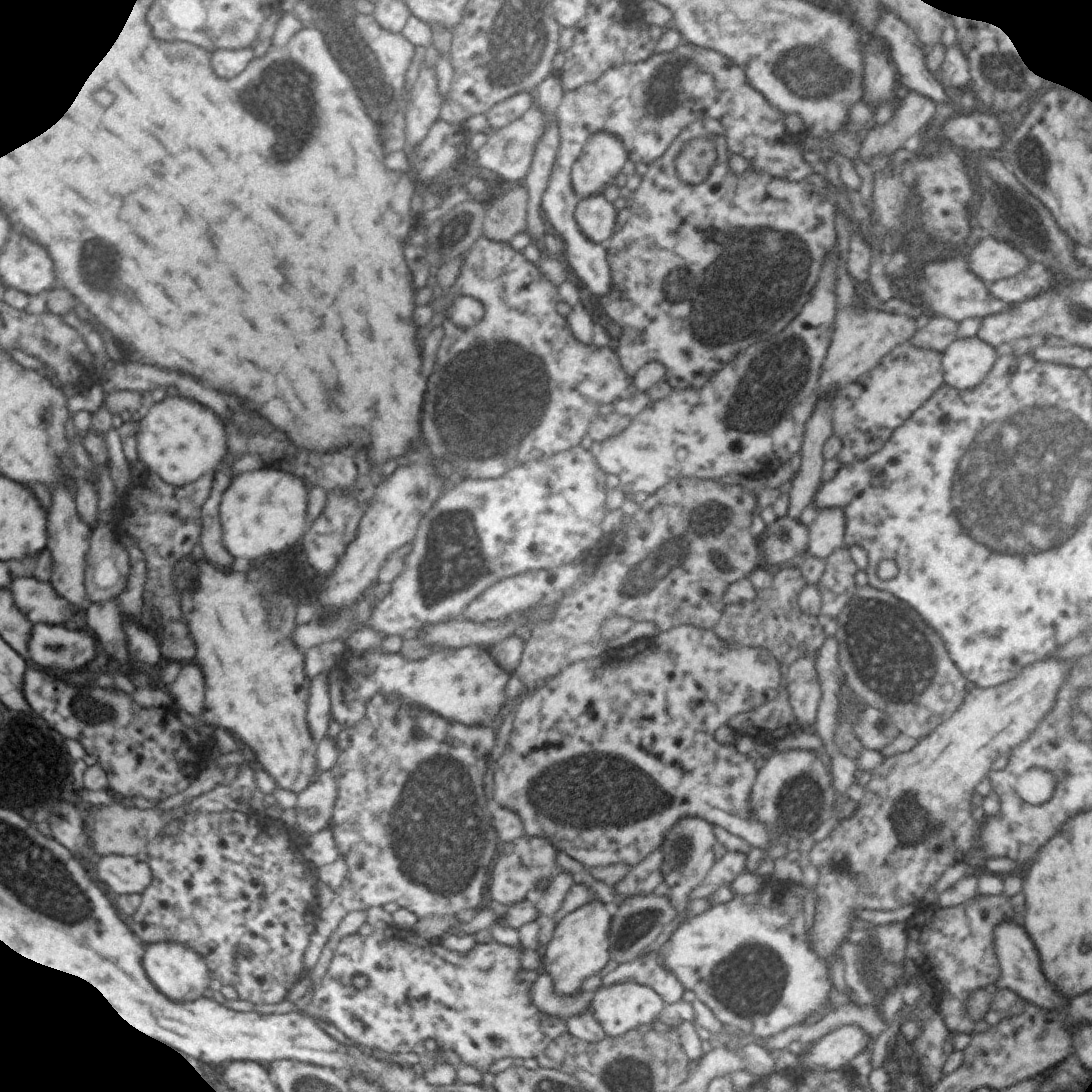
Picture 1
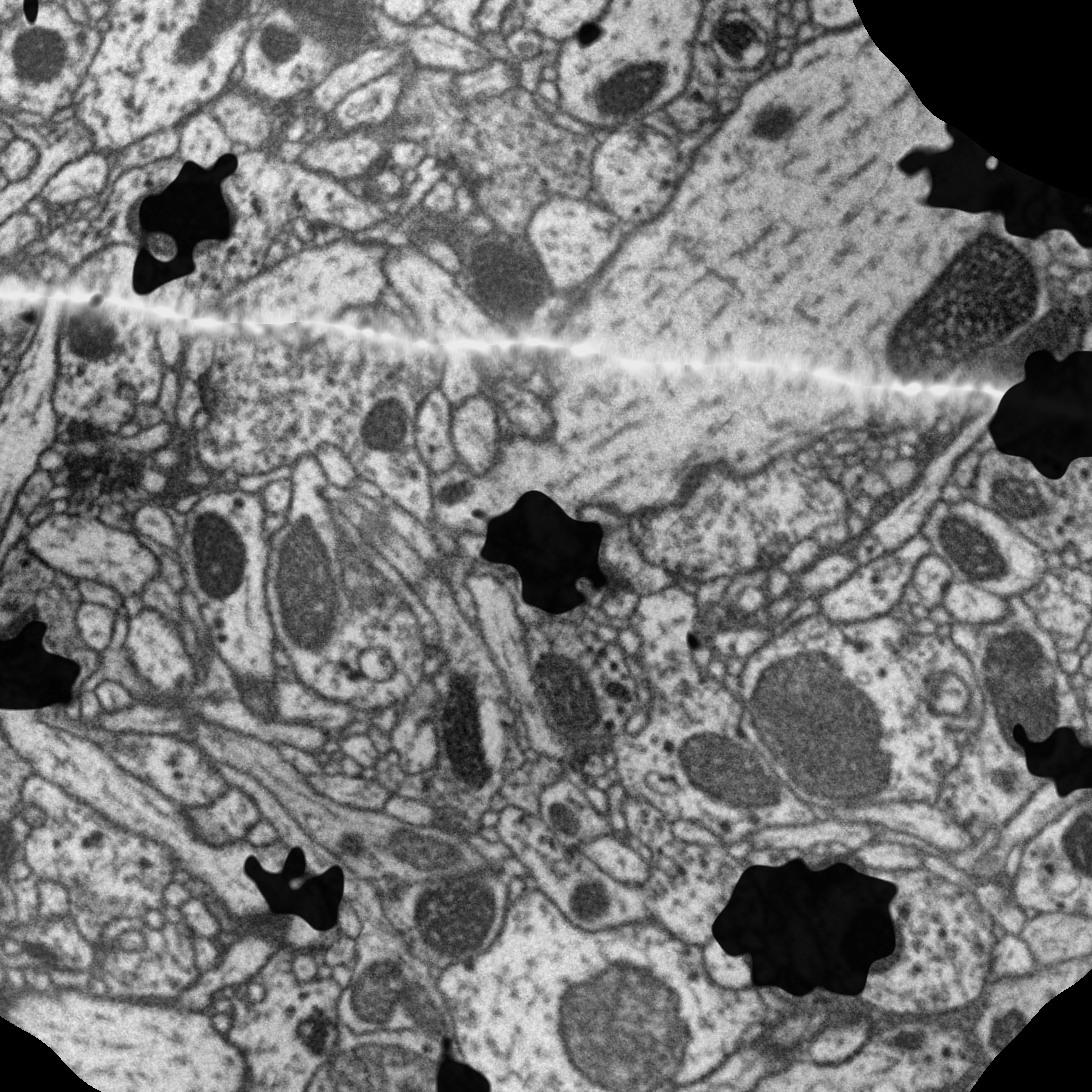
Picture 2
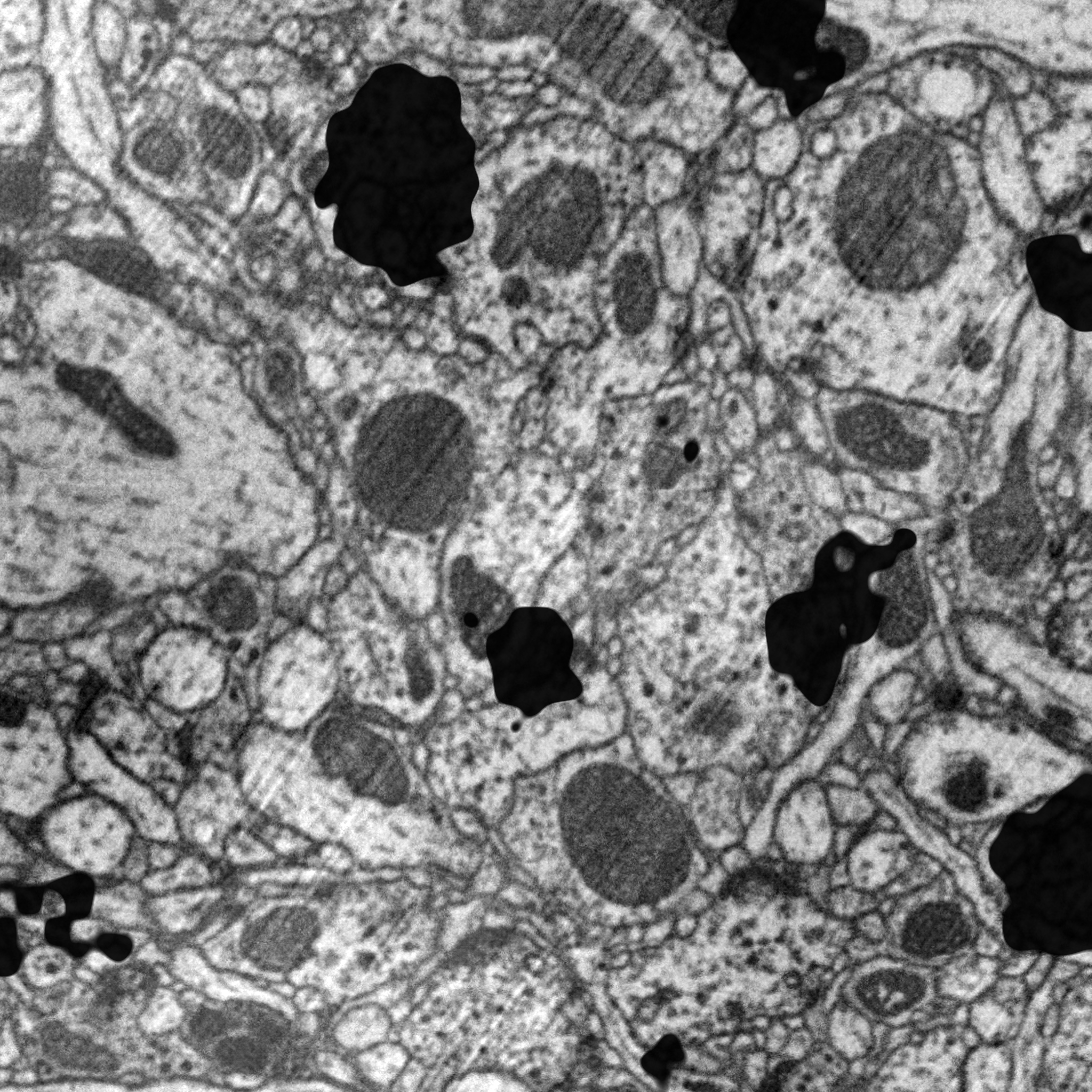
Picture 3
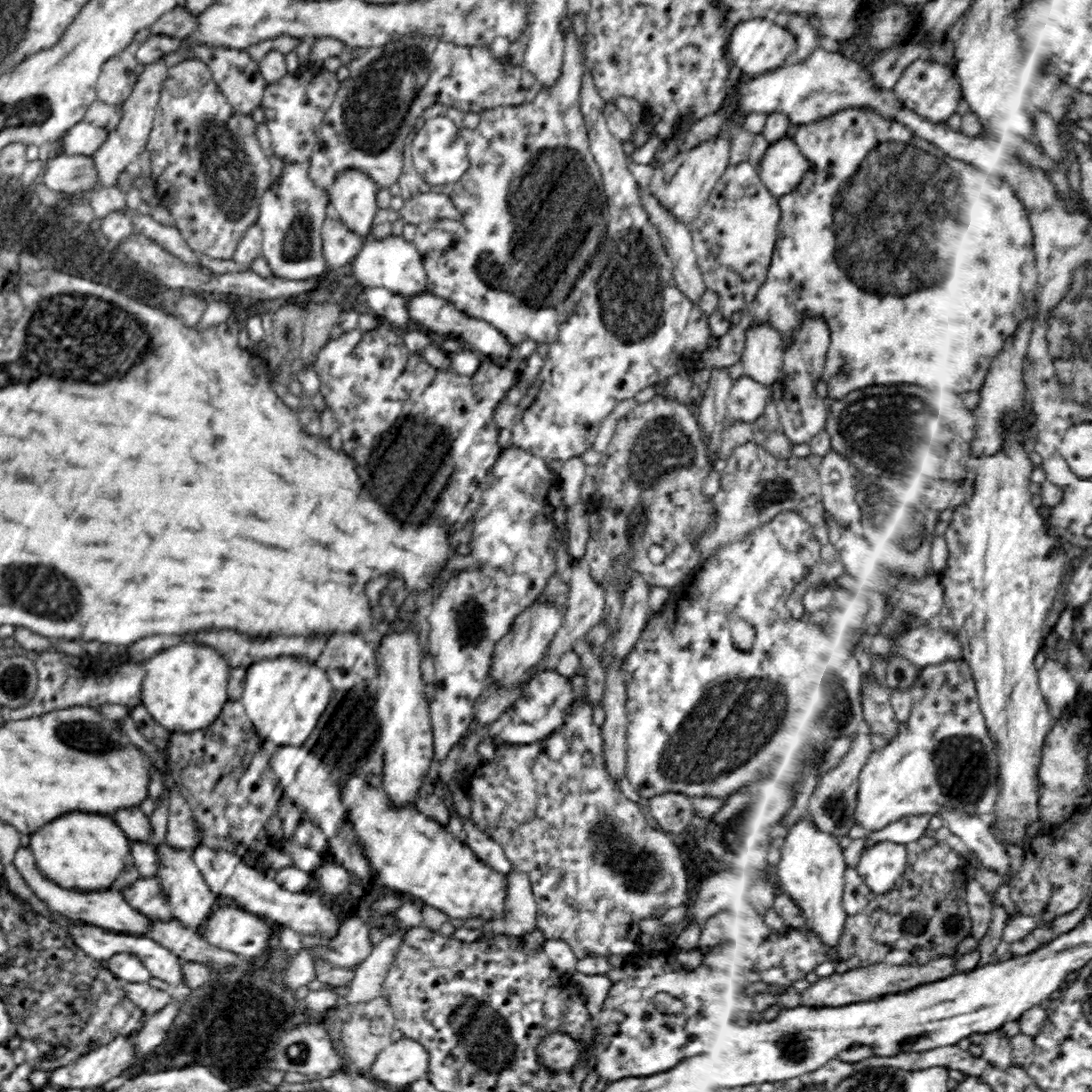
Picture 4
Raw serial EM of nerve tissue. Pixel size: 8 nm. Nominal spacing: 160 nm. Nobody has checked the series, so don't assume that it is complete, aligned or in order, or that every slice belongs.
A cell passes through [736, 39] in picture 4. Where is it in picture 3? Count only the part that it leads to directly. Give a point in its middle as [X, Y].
[728, 68]

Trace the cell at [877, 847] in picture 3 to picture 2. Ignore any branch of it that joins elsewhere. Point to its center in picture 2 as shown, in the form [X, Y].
[95, 624]

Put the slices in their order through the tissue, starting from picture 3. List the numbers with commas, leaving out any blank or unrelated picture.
3, 1, 4, 2

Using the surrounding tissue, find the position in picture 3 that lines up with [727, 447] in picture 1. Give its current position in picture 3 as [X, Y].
[635, 360]

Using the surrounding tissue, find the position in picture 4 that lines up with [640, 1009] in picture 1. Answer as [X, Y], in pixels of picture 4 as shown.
[895, 860]

